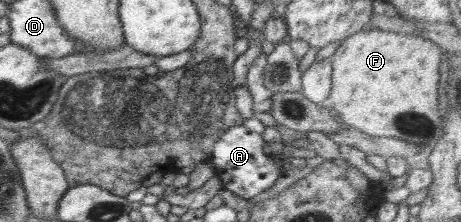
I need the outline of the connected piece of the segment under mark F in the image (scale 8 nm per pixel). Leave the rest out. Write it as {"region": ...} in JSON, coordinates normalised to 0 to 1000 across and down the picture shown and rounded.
{"region":[[[809,131],[779,140],[744,180],[716,266],[720,279],[720,401],[711,473],[738,550],[777,581],[807,617],[852,617],[905,658],[941,653],[952,640],[965,586],[952,527],[952,293],[959,225],[926,167],[900,167],[879,149],[852,149]]]}

